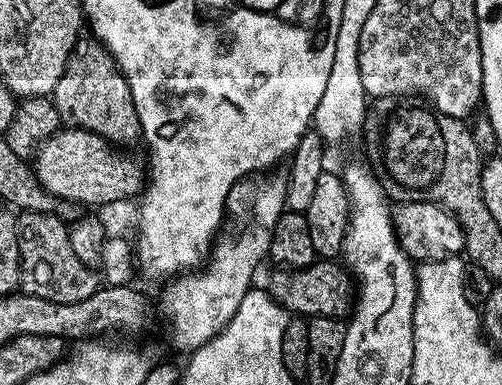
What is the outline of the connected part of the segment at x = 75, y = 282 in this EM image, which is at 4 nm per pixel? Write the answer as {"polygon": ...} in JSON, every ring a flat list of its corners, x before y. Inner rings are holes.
{"polygon":[[22,213,18,217,18,246,22,260,21,292,40,299,52,299,52,303,80,303,80,299,88,299,88,295,99,289,99,274,93,268,85,266,76,252,72,251,70,229,61,217,55,217,52,213]]}

